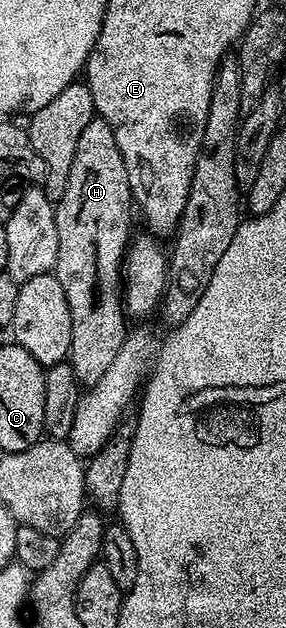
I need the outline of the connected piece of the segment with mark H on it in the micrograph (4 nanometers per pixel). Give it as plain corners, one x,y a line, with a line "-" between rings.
96,115
80,131
76,155
72,155
70,172
65,174
64,181
62,198
57,198
54,210
58,254
53,272
60,287
64,287
64,299
68,299
68,311
72,315
68,360
79,386
89,387
100,383
104,371
112,367
112,359
120,355
128,341
128,314
122,300
122,262
132,240
132,198
124,155
116,147
113,127
104,118

